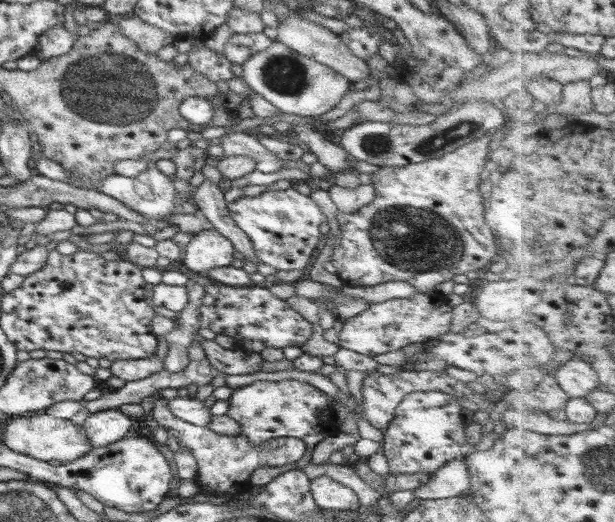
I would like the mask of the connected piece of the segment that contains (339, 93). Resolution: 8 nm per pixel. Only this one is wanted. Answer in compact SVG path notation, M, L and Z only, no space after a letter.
M271 41L269 48L249 56L241 64L241 81L248 90L275 106L279 113L295 116L319 116L331 110L352 85L331 68L295 54L275 41Z

